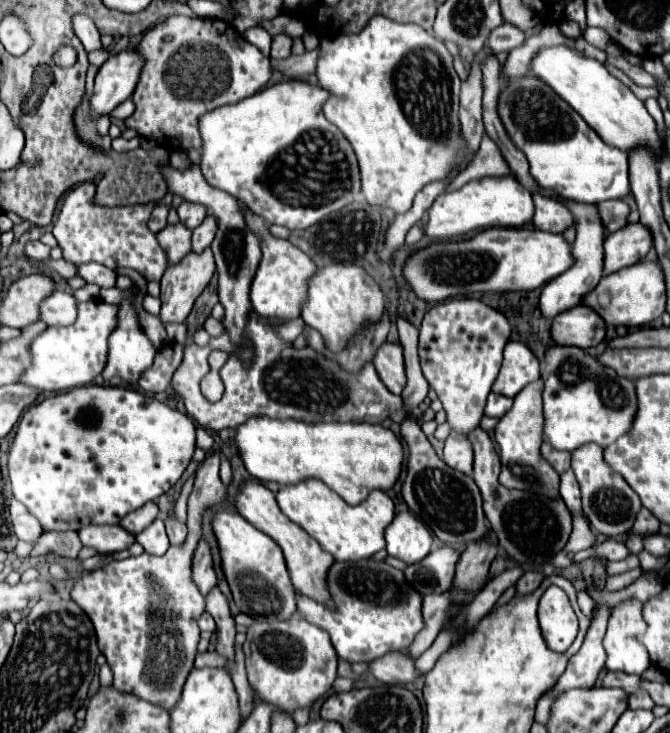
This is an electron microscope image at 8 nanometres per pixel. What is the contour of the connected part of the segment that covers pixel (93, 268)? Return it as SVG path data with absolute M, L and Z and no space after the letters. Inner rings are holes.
M100 263L78 265L78 275L86 283L96 283L100 287L114 287L114 283L116 283L116 273L104 265L100 265Z

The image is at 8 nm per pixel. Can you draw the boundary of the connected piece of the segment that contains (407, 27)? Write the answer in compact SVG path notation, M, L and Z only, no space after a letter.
M376 15L358 33L344 33L320 43L316 79L330 93L322 111L352 143L360 165L362 193L374 207L388 207L394 213L406 213L414 195L432 181L448 175L452 165L460 163L460 123L458 93L460 77L452 67L452 55L440 39L430 35L416 23L396 23L384 15Z

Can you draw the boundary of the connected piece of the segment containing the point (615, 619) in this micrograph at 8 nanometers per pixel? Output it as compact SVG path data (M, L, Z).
M626 601L614 607L604 637L604 649L608 653L606 669L642 675L650 667L648 651L638 641L638 635L646 629L642 621L642 603Z

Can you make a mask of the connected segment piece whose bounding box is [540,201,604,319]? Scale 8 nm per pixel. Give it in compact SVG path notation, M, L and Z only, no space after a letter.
M568 201L568 209L572 211L572 215L576 217L578 225L576 225L576 241L572 245L572 253L576 255L576 263L572 265L572 269L564 271L562 275L558 275L556 279L552 279L540 295L540 311L542 317L546 319L554 319L556 315L578 307L584 303L584 297L596 289L598 281L602 279L602 241L604 241L604 227L598 215L596 205L584 205L584 203L576 203L576 201Z

